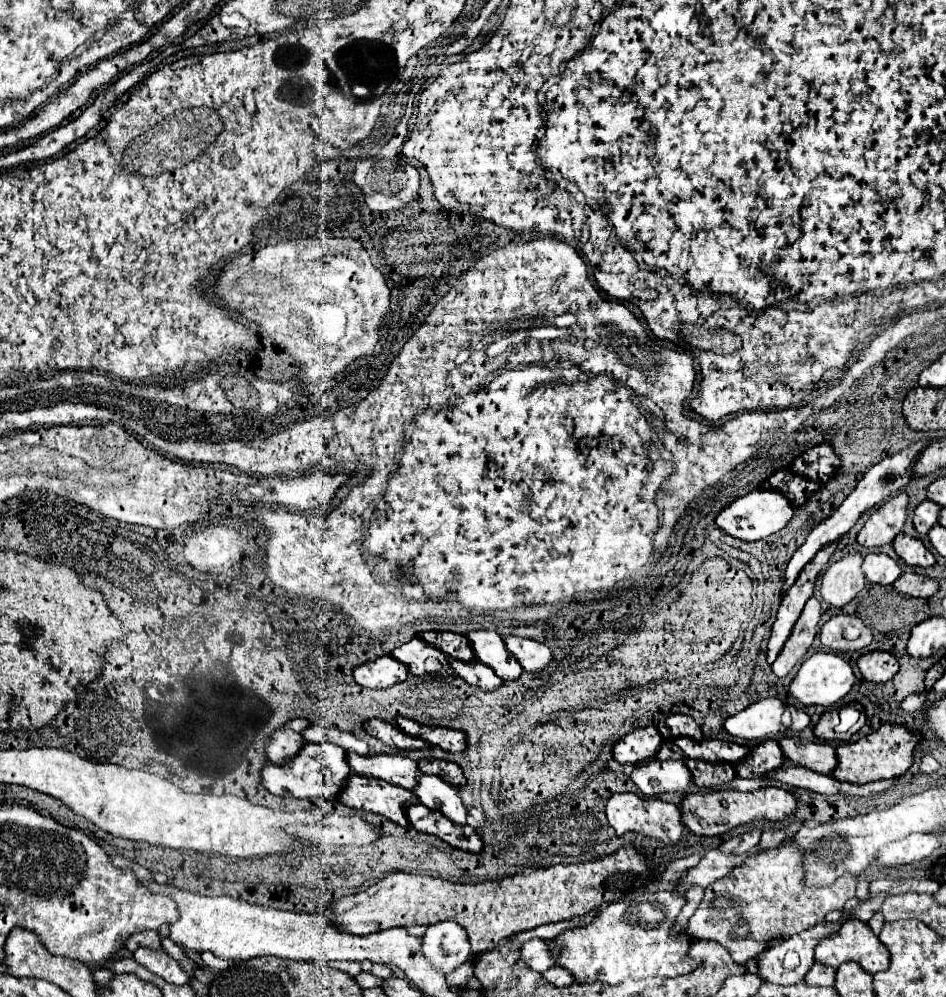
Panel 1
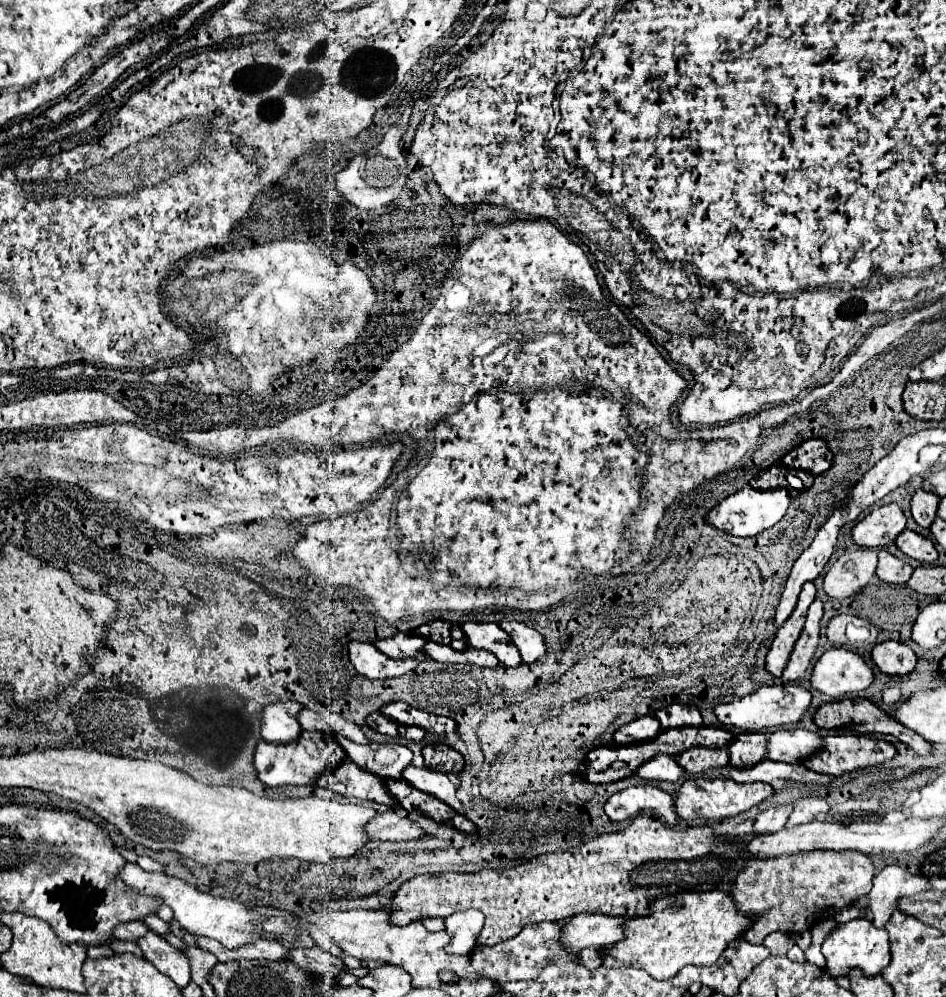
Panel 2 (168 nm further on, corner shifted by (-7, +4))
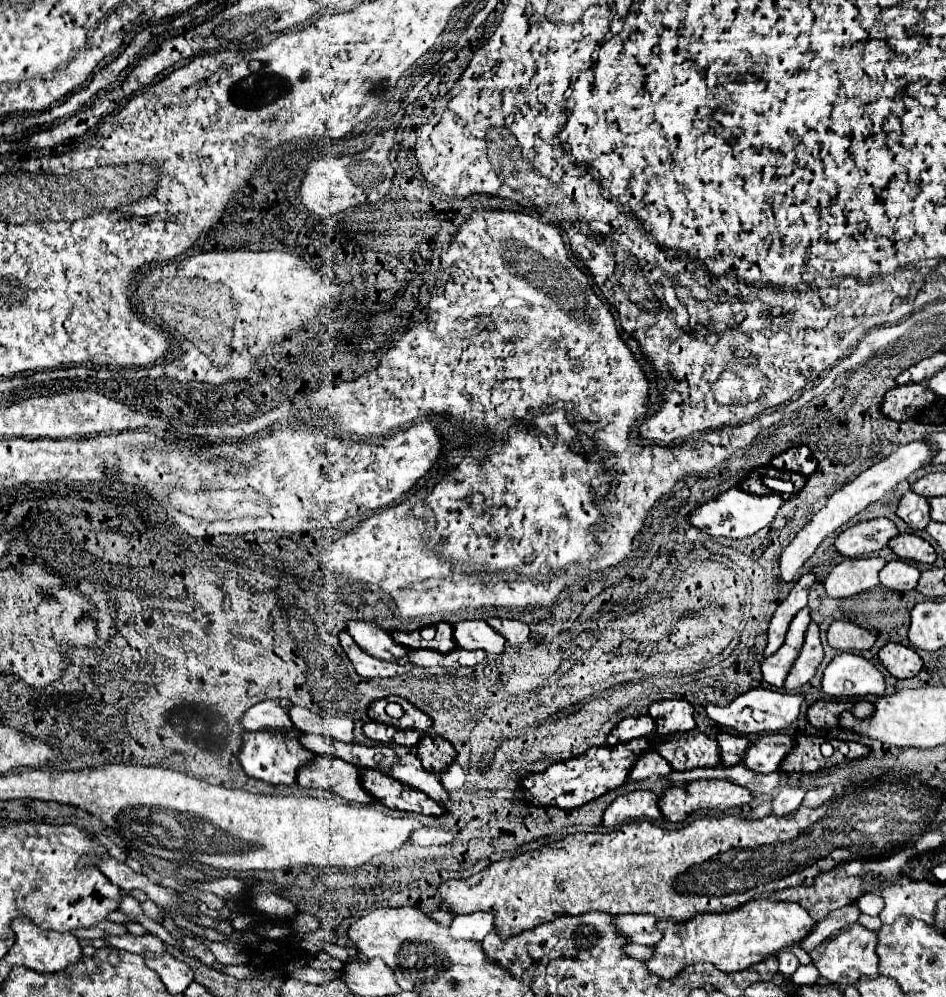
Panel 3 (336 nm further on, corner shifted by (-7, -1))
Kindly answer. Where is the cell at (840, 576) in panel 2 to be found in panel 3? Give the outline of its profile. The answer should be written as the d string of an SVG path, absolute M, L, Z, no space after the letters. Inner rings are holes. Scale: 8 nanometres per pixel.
M880 556L846 558L838 566L834 566L824 580L826 594L830 598L850 598L858 592L878 586L878 572L884 568L884 564L886 560Z

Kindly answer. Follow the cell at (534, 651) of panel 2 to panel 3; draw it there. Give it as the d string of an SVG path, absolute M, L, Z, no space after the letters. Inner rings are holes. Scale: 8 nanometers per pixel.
M488 618L486 622L496 632L500 632L506 640L510 640L514 648L520 648L530 638L530 630L528 630L528 626L524 622L518 622L518 620L502 620L502 618Z

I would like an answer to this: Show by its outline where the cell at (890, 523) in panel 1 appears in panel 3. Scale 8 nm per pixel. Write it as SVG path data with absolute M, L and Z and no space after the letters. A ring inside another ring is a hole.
M874 518L874 520L866 520L866 522L860 522L856 526L842 530L838 534L834 546L836 546L838 554L856 558L856 556L878 552L894 536L898 536L898 528L892 520Z

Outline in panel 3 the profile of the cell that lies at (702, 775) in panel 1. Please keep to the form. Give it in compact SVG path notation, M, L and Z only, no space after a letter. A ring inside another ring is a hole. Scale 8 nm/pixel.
M680 732L674 736L658 738L654 750L674 768L674 770L692 770L700 766L718 766L720 750L718 742L702 732Z

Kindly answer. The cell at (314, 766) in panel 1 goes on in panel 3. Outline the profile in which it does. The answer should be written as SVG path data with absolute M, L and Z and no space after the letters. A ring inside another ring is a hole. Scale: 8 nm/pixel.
M258 730L258 732L244 732L242 734L242 748L238 760L244 772L252 778L264 780L268 784L292 784L296 782L296 774L300 766L310 762L314 754L300 746L300 732L298 730Z

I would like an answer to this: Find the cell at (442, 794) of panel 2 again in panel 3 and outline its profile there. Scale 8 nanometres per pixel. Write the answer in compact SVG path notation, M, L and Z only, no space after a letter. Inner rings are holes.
M394 764L390 770L390 776L424 792L426 796L430 796L436 802L448 802L448 794L440 784L438 774L428 772L424 768L414 768L410 764Z

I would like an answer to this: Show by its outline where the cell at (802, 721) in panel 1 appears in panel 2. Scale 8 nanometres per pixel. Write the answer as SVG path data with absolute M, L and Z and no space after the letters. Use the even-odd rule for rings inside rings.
M786 685L786 689L784 687L762 687L762 689L746 695L740 701L718 705L714 709L714 713L720 719L720 723L724 723L730 729L738 729L738 731L746 731L746 733L752 733L754 731L756 733L756 731L766 731L766 729L796 725L802 719L802 715L808 711L810 699L812 699L810 691L806 691L806 689L798 687L798 685ZM786 691L790 695L794 695L794 701L788 707L782 707L780 701L782 701L782 697L784 697Z

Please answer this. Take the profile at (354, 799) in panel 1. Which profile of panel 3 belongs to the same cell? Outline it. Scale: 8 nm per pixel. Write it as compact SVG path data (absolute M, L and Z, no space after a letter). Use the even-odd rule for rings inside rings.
M316 756L298 770L296 782L304 788L332 790L350 802L374 802L374 798L360 786L360 770L340 758Z

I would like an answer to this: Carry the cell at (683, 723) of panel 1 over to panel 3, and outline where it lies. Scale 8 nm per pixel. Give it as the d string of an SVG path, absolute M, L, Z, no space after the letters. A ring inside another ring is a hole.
M660 700L650 706L648 712L656 722L656 734L668 736L678 732L688 732L696 728L692 718L692 704L686 700Z

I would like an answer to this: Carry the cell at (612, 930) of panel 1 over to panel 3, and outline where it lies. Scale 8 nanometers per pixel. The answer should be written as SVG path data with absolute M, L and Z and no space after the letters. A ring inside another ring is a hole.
M758 898L732 914L704 914L692 918L692 922L662 918L660 930L664 930L664 938L654 946L654 956L646 960L646 966L660 978L674 978L684 966L694 962L710 962L722 972L738 972L786 948L798 946L812 932L814 924L816 922L800 904L772 898Z

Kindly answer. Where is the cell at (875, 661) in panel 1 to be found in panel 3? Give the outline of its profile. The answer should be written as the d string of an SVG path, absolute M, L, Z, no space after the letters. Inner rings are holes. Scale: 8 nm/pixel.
M886 644L880 652L880 662L896 678L914 678L922 670L922 658L908 646Z

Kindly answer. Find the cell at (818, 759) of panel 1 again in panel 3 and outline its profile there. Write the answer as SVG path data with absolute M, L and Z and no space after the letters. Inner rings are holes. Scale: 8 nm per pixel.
M764 734L758 740L750 742L748 750L742 756L742 762L754 774L776 772L780 762L792 750L794 738L786 734Z

